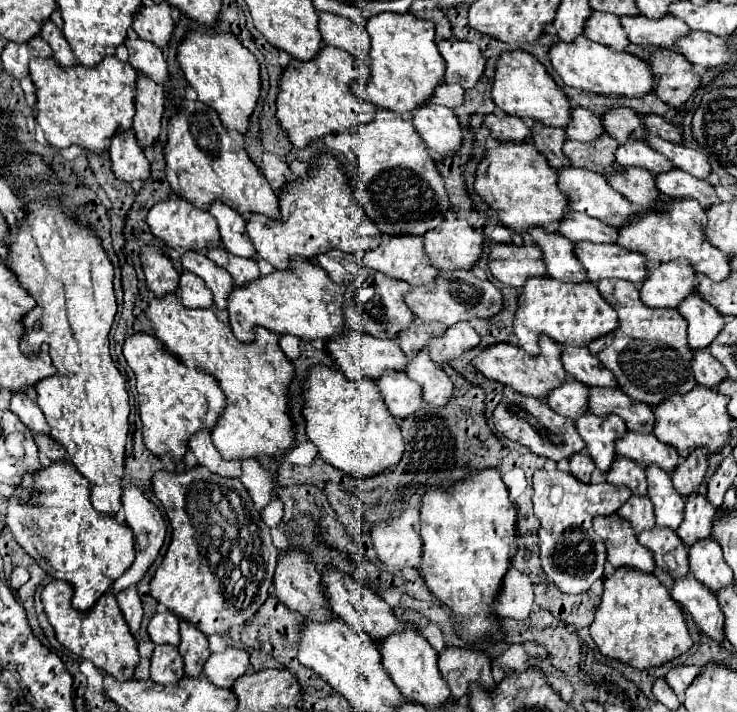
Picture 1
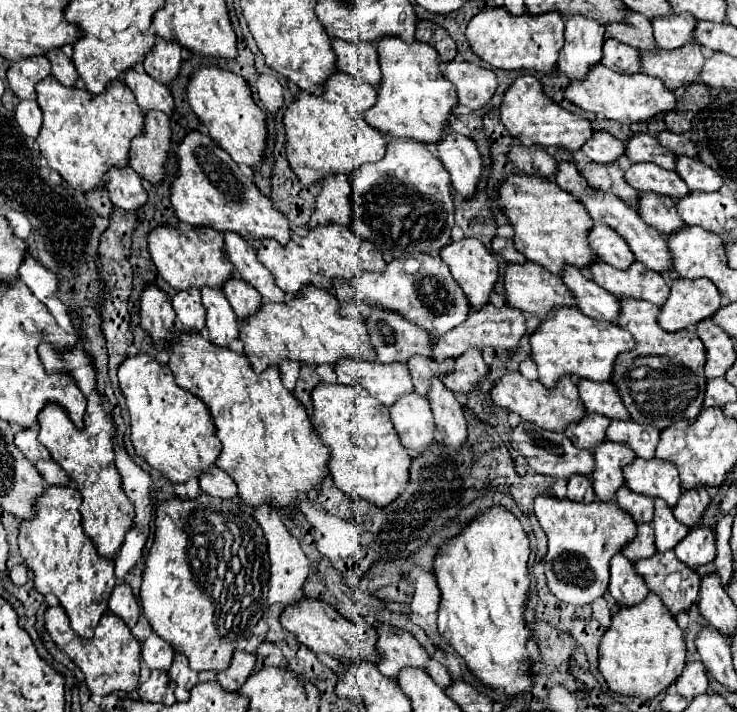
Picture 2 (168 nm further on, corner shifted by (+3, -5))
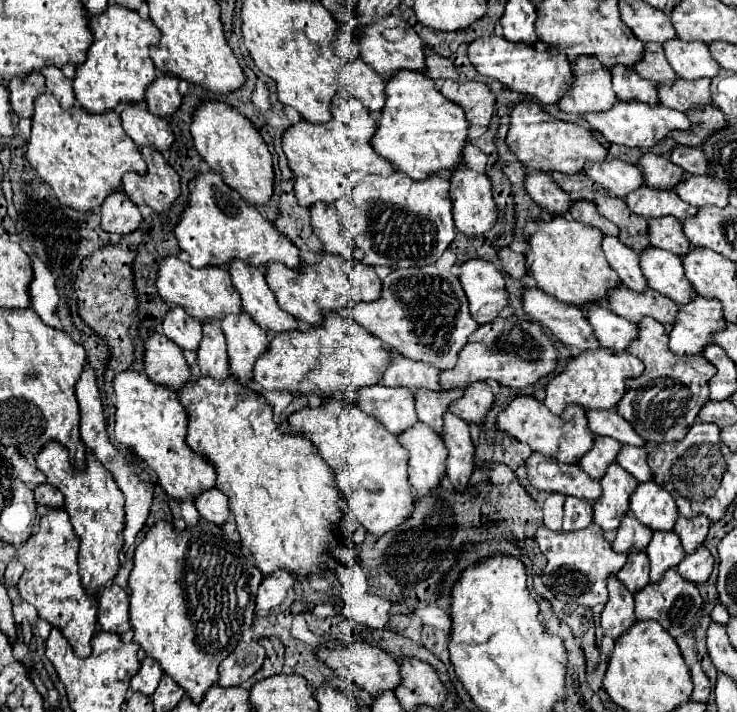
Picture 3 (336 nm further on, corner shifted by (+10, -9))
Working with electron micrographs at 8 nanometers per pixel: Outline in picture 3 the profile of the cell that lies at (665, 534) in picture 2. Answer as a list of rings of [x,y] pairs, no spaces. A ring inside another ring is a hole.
[[[654,533],[650,545],[646,547],[646,553],[650,557],[650,579],[658,581],[666,569],[676,567],[680,559],[684,557],[682,545],[678,535],[672,533]]]

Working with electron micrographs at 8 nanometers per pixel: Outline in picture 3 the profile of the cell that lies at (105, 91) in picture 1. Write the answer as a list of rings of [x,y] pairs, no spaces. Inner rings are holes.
[[[40,93],[34,101],[32,135],[26,159],[54,189],[60,203],[78,211],[92,211],[100,207],[110,193],[120,189],[120,181],[126,171],[146,171],[140,149],[136,149],[132,139],[124,133],[118,111],[112,109],[108,113],[94,115],[84,113],[80,105],[64,111],[50,93]]]

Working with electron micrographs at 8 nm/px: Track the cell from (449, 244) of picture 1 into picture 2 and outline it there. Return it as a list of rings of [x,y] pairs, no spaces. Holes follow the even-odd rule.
[[[477,239],[449,243],[439,255],[449,265],[455,281],[467,293],[471,307],[485,307],[499,277],[499,263],[495,255]]]

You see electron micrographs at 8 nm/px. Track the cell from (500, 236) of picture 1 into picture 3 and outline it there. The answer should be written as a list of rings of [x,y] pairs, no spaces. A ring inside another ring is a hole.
[[[502,247],[498,251],[498,259],[500,259],[500,265],[502,269],[514,277],[514,279],[520,279],[524,273],[526,273],[526,265],[524,265],[524,255],[520,253],[514,253],[510,247]]]

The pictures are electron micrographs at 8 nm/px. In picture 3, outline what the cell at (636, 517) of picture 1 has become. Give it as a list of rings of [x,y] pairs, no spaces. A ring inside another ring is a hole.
[[[644,551],[640,553],[628,553],[628,561],[624,569],[620,569],[618,579],[628,587],[630,593],[642,589],[650,579],[648,579],[648,555]]]

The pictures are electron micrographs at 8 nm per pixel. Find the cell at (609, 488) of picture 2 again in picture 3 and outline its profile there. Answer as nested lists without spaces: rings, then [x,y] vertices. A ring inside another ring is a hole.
[[[608,465],[604,477],[600,479],[602,495],[594,507],[594,521],[604,529],[616,529],[620,517],[628,511],[628,497],[636,489],[638,481],[620,469],[620,465]]]

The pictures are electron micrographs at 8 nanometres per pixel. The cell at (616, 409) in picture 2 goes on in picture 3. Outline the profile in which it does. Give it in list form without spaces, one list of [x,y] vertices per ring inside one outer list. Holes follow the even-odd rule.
[[[600,409],[600,411],[592,411],[586,413],[588,423],[590,423],[590,431],[596,435],[606,435],[612,437],[620,443],[626,445],[646,445],[636,431],[632,429],[632,425],[628,425],[628,421],[624,421],[616,409]]]

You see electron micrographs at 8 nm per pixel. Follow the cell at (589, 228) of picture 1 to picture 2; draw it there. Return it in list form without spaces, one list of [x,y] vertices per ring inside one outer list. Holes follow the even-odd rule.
[[[595,225],[589,231],[589,243],[601,261],[617,269],[629,269],[635,263],[627,241],[623,241],[623,237],[619,237],[619,233],[615,233],[615,229],[609,225]]]

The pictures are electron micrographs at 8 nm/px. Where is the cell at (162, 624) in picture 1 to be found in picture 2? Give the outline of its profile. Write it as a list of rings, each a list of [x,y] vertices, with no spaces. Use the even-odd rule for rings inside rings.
[[[151,633],[151,637],[143,643],[143,653],[141,655],[143,655],[143,663],[147,665],[147,669],[167,671],[171,667],[175,651],[171,649],[171,645],[167,645],[167,641],[163,641],[161,637],[155,637]]]

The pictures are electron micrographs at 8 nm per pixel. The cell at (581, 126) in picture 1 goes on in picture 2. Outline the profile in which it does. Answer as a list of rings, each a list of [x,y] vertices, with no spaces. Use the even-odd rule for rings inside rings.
[[[595,131],[595,137],[591,137],[591,141],[587,141],[587,145],[583,145],[581,151],[593,163],[607,165],[607,163],[615,163],[625,155],[625,143],[621,143],[607,131]]]

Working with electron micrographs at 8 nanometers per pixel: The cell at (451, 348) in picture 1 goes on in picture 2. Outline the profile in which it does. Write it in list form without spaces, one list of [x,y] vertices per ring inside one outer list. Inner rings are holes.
[[[471,349],[471,353],[465,353],[463,357],[459,357],[459,361],[455,361],[455,373],[441,377],[441,381],[449,391],[467,395],[471,389],[479,385],[479,381],[487,373],[489,373],[489,367],[485,365],[481,351]]]

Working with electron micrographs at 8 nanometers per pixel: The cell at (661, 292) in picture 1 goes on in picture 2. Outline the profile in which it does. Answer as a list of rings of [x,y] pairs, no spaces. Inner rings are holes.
[[[677,279],[671,283],[667,305],[659,313],[659,325],[669,331],[691,331],[699,321],[713,317],[721,307],[719,289],[707,279]]]

